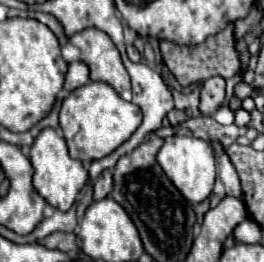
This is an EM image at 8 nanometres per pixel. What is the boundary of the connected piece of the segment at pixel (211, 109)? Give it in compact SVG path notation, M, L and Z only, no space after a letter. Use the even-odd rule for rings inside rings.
M212 77L206 79L202 85L202 93L200 93L200 111L202 115L214 115L218 111L218 107L224 101L224 79L222 77ZM212 87L220 87L212 89Z

